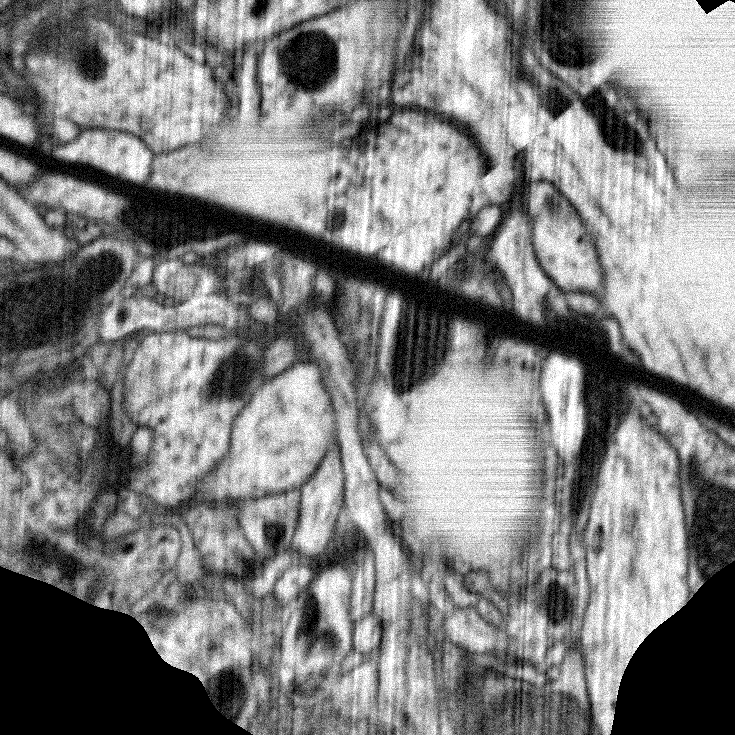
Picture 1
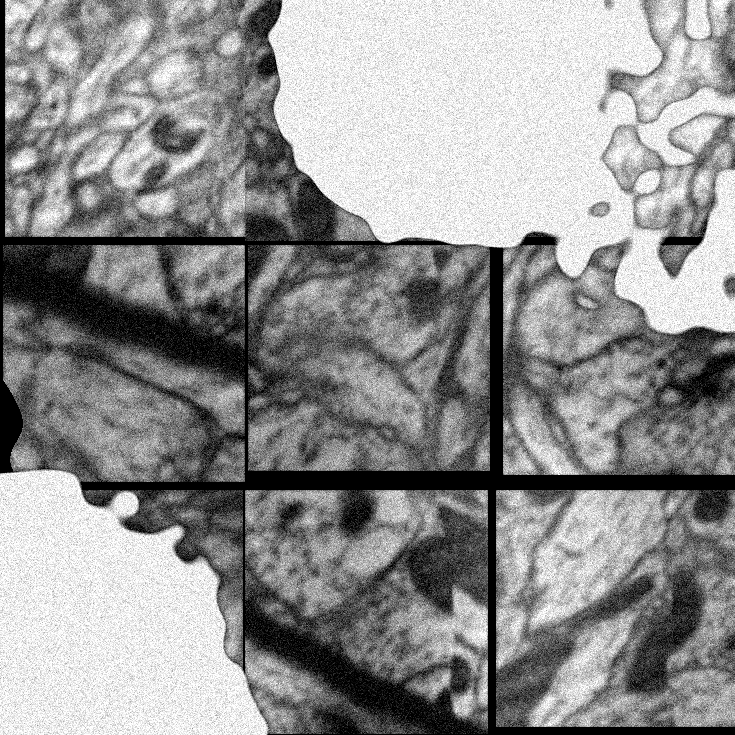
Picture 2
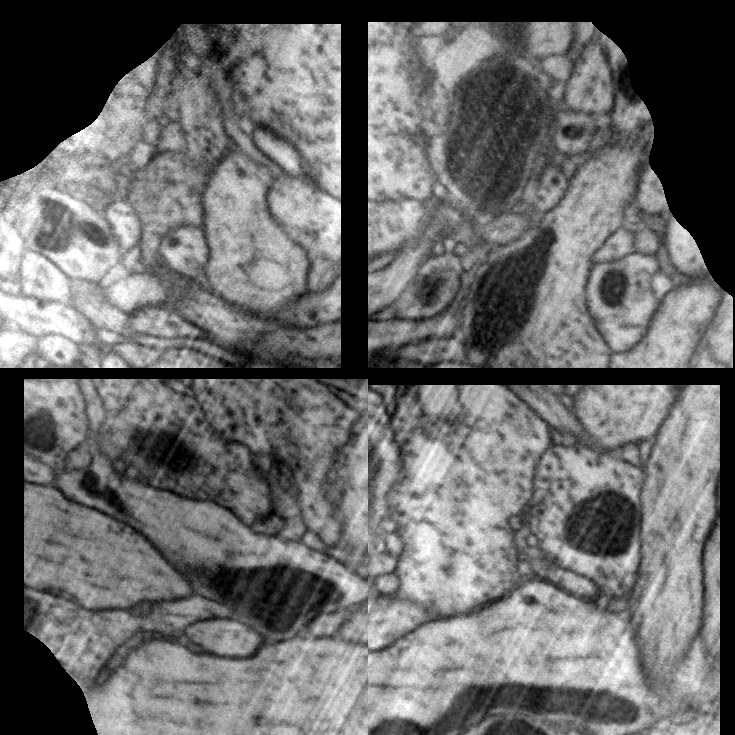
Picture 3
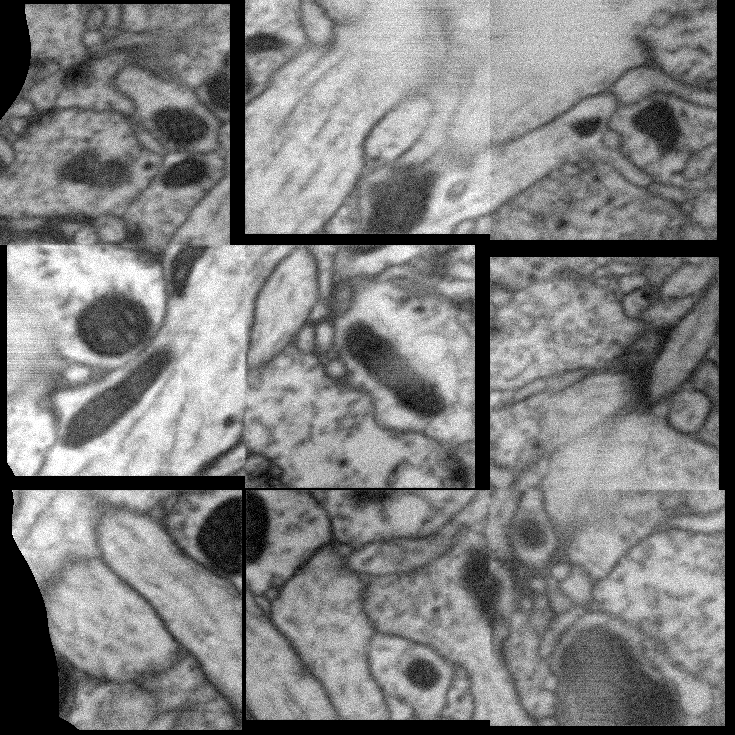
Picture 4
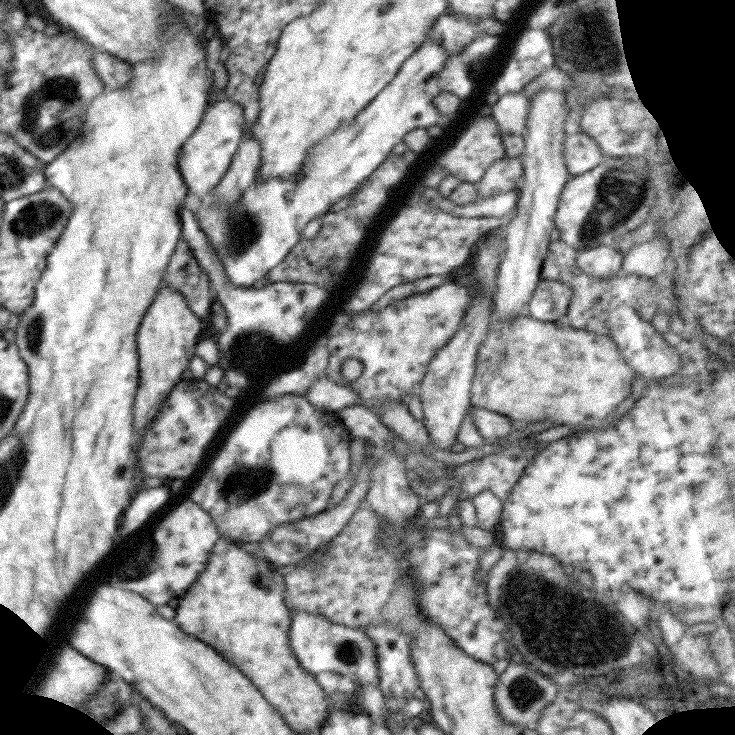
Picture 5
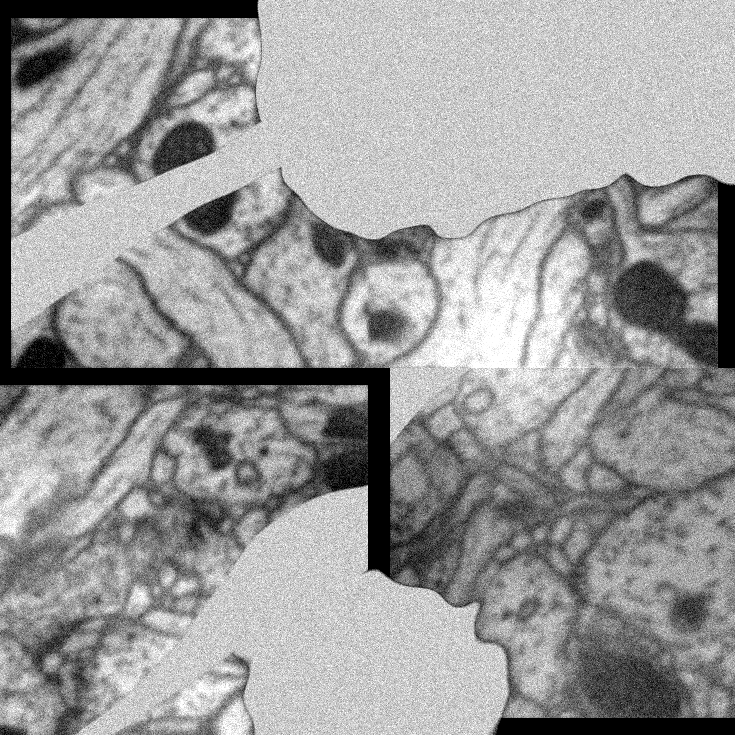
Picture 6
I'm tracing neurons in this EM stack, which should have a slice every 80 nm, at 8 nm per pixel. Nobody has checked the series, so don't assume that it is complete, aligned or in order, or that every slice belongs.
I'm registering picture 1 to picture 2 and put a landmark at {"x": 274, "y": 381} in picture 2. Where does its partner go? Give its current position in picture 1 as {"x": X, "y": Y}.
{"x": 451, "y": 267}

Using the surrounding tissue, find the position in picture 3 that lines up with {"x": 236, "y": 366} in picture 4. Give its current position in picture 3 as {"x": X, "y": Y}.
{"x": 477, "y": 628}

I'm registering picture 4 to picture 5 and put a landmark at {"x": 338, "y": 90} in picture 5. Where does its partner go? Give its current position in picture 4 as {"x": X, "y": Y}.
{"x": 515, "y": 113}

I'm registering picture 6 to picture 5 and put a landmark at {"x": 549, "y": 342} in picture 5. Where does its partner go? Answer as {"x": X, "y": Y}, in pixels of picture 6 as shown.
{"x": 670, "y": 405}

